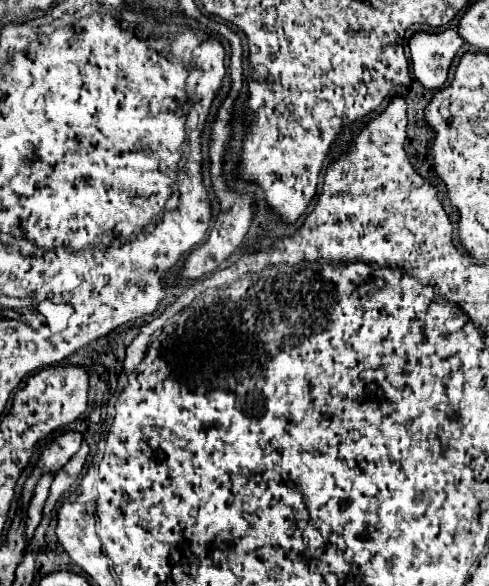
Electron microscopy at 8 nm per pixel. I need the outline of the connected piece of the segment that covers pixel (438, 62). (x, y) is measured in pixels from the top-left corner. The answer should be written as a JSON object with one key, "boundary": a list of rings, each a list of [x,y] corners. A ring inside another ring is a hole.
{"boundary":[[[446,28],[442,32],[416,32],[408,42],[416,78],[426,88],[442,88],[448,78],[448,68],[462,44],[464,38],[458,34],[458,28]]]}

